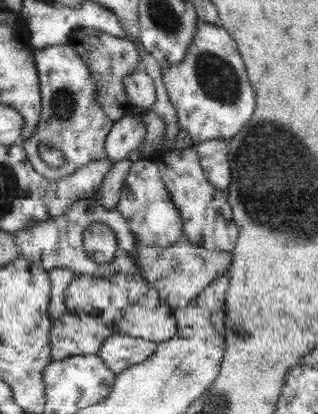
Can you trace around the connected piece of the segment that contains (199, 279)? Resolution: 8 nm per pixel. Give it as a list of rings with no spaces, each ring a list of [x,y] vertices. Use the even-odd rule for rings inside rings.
[[[186,236],[165,248],[140,244],[137,246],[137,259],[142,276],[158,290],[161,301],[174,309],[190,306],[216,277],[233,266],[232,251],[208,250],[191,243]]]

